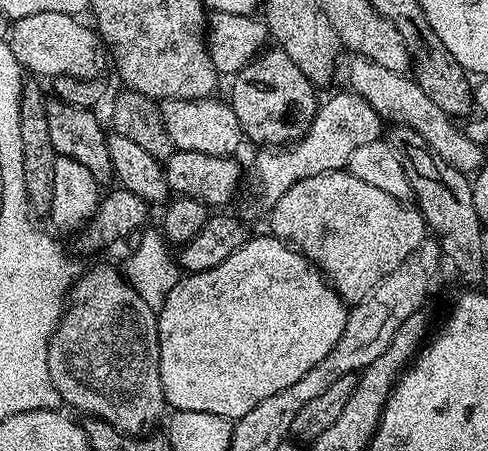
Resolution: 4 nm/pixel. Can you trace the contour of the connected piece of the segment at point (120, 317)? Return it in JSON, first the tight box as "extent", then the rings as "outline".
{"extent":[49,265,166,435],"outline":[[[100,265],[76,278],[66,302],[60,325],[49,343],[50,379],[65,406],[73,405],[89,418],[105,421],[119,433],[144,435],[166,410],[162,379],[160,378],[160,344],[158,343],[157,310],[151,309],[134,291],[119,268]]]}

